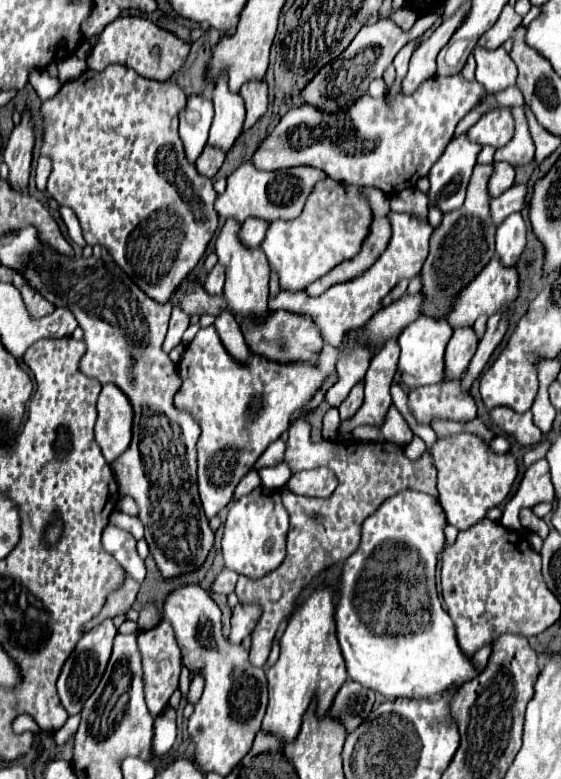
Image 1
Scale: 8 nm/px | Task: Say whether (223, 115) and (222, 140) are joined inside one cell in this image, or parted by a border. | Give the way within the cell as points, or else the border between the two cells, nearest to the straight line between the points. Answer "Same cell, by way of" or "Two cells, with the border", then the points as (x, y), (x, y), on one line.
Same cell, by way of (222, 128)

